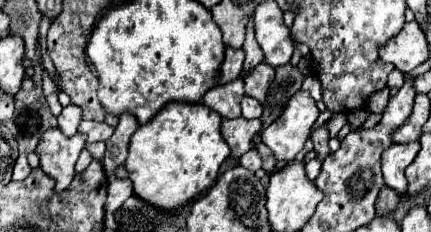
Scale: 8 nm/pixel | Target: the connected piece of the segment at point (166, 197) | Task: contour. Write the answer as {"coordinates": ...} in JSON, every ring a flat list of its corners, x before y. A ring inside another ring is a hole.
{"coordinates":[[170,102,148,124,140,126,130,140,130,154,124,162,128,178,132,180,134,186,132,188,134,196,138,196,148,204,154,204,166,216,178,216,188,202,198,198,204,190,208,190,214,184,222,162,230,156,230,148,220,134,220,122,222,116,200,102,198,104]]}

